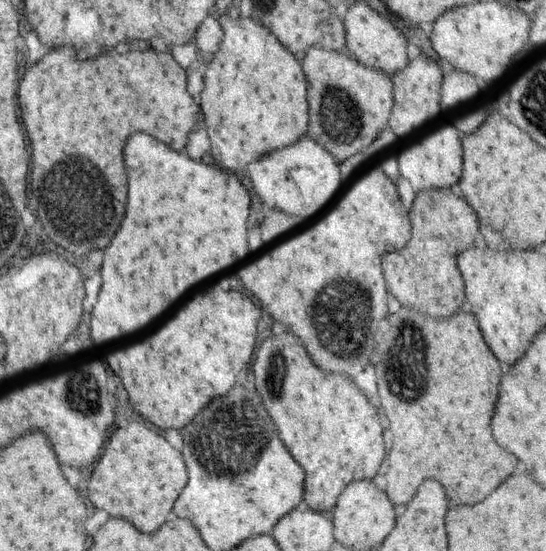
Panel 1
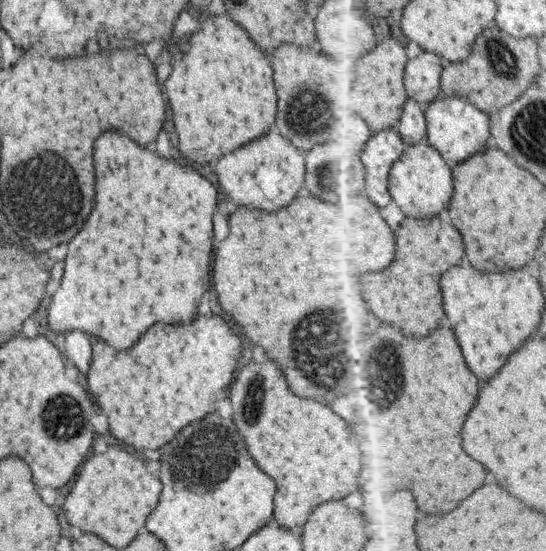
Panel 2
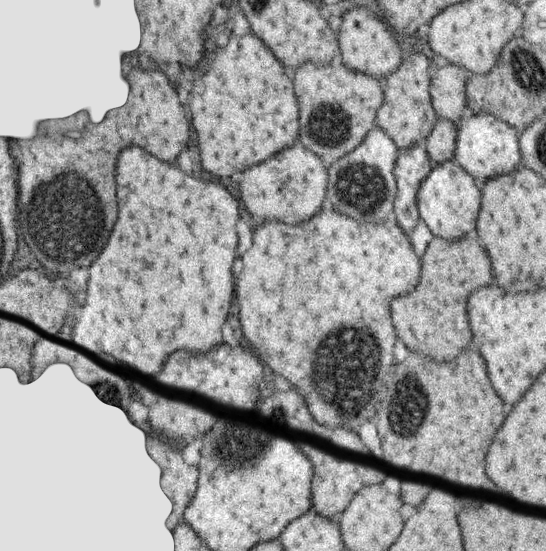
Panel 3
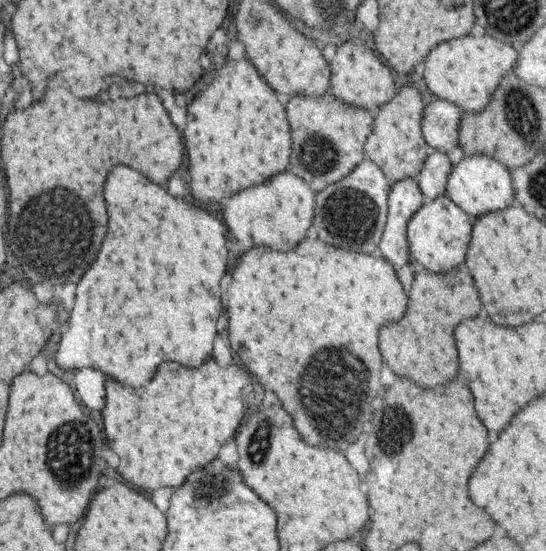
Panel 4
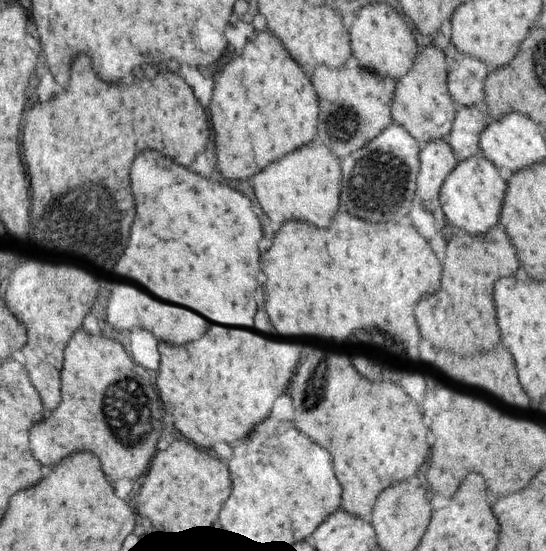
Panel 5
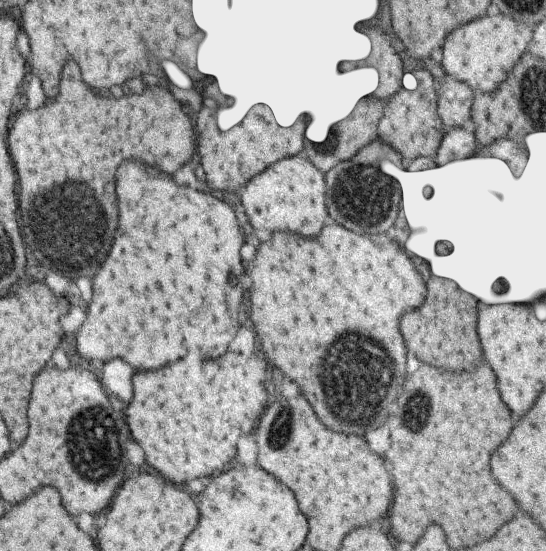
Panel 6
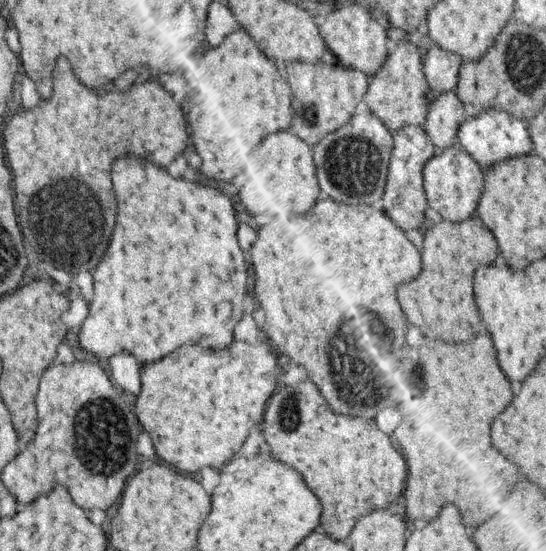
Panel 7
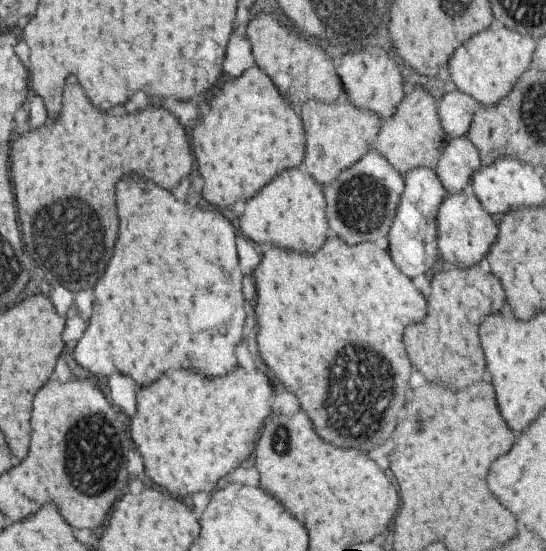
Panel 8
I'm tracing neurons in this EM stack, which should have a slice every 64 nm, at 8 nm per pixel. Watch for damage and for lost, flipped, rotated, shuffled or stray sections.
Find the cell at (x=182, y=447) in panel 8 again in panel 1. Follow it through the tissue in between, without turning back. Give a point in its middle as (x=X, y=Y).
(x=190, y=351)

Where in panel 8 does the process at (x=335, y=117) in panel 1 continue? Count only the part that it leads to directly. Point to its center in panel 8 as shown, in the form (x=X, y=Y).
(x=337, y=136)

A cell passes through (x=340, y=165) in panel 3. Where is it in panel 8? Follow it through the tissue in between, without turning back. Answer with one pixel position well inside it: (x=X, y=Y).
(x=361, y=203)

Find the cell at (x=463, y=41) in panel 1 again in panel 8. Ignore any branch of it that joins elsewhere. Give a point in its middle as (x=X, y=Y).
(x=486, y=69)

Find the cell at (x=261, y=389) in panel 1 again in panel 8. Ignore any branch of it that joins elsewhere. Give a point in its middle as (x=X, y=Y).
(x=343, y=500)

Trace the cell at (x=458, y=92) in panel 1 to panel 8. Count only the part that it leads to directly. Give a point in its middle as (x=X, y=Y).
(x=455, y=111)

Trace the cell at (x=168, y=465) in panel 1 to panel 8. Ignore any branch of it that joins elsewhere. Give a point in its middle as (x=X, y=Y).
(x=146, y=538)

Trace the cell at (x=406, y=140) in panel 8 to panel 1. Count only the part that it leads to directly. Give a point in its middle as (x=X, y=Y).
(x=416, y=111)

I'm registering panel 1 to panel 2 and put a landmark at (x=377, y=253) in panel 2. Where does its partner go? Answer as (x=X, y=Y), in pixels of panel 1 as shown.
(x=396, y=240)

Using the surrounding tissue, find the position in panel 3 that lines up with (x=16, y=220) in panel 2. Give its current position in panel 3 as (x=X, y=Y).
(x=37, y=237)

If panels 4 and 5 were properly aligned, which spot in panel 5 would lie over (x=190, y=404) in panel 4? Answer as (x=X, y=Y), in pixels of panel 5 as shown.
(x=241, y=352)

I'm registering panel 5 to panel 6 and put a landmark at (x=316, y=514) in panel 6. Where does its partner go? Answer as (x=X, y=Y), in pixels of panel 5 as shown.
(x=352, y=481)

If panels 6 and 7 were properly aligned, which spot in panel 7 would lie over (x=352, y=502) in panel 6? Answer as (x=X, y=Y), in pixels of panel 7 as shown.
(x=363, y=477)

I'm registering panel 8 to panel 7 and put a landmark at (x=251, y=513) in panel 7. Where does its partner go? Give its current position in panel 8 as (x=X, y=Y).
(x=239, y=532)

